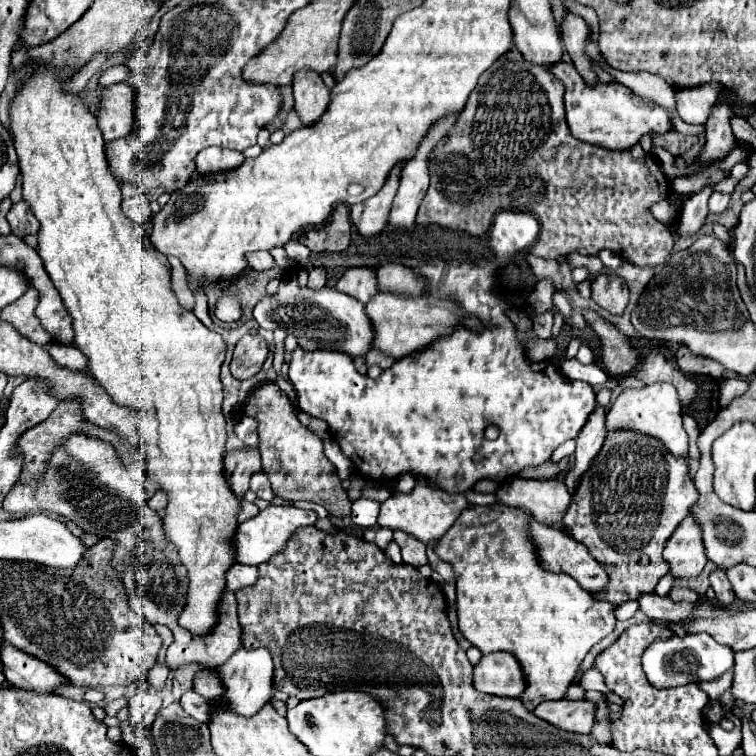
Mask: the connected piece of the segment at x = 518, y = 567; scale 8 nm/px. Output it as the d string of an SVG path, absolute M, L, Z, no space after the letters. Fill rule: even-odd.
M494 506L464 510L456 526L440 540L436 554L450 562L456 574L460 632L482 654L504 650L516 656L526 680L526 690L520 700L528 710L534 710L546 700L566 698L568 686L574 682L584 656L614 630L616 618L612 606L594 600L568 574L554 574L540 568L528 538L529 514L512 508L512 524L508 529L500 524L500 529L496 528L498 531L493 533L480 524L484 514L488 518L494 516L494 520L498 518L496 522L504 522L500 518L504 510L510 508L502 508L502 512Z

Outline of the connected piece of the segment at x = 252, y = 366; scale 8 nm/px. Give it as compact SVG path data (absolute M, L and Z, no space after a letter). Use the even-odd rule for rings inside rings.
M260 334L242 336L234 348L234 356L230 362L232 376L238 380L246 380L258 374L262 370L266 354L268 354L268 346Z

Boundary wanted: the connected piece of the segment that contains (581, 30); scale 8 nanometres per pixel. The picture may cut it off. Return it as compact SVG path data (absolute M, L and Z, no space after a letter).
M564 10L560 32L562 32L564 48L568 56L572 58L578 74L582 74L586 84L590 86L598 84L598 76L592 70L592 58L586 54L586 40L590 38L590 26L586 24L586 20L570 10Z

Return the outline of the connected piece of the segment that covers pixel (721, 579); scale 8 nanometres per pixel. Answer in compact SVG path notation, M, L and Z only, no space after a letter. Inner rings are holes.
M722 568L712 570L712 574L710 574L710 584L712 584L714 592L716 592L716 600L718 600L722 606L730 606L730 604L736 600L734 592L732 592L732 586L730 586L730 582L728 582L728 578L726 578L726 572L724 572Z

